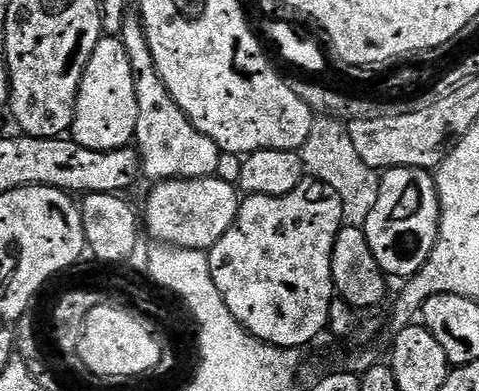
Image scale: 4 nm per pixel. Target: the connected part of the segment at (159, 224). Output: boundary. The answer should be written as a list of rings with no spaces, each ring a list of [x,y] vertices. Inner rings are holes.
[[[212,177],[209,179],[169,179],[166,181],[159,181],[154,184],[155,187],[151,191],[151,196],[147,199],[147,219],[145,215],[145,229],[151,233],[155,241],[158,241],[163,245],[172,245],[175,247],[185,247],[187,249],[193,249],[194,251],[207,251],[212,247],[214,243],[225,234],[228,229],[235,223],[235,218],[239,216],[239,205],[241,202],[240,192],[237,190],[236,184],[226,183],[221,181],[218,177]]]

